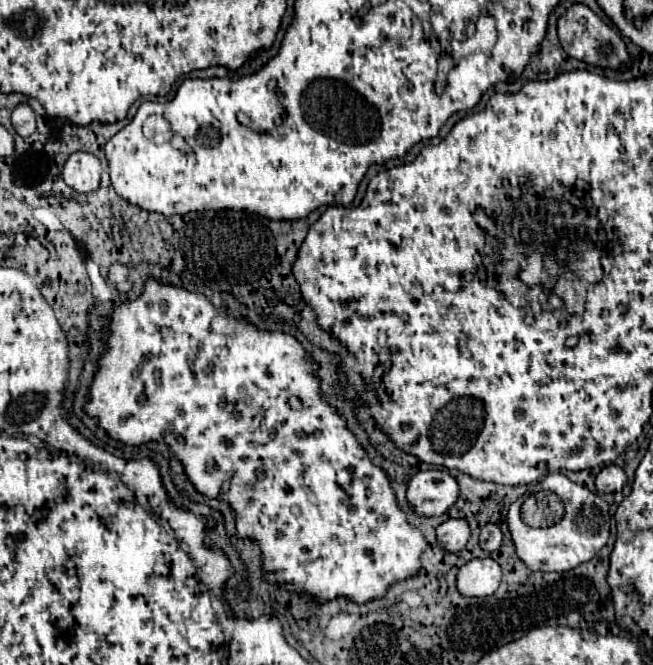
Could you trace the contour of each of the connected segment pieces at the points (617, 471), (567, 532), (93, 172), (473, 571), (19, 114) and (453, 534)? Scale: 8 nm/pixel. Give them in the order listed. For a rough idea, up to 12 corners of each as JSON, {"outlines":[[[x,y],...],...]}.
{"outlines":[[[611,464],[597,474],[599,492],[621,492],[627,476]],[[549,474],[565,516],[551,528],[523,524],[521,498],[507,512],[529,570],[567,572],[609,538],[609,506],[563,474]],[[89,152],[65,162],[61,176],[73,190],[99,188],[101,162]],[[475,558],[459,568],[463,596],[491,596],[501,568],[491,558]],[[27,104],[13,110],[11,124],[23,138],[35,132],[35,114]],[[461,518],[437,526],[437,544],[449,554],[463,550],[469,524]]]}

